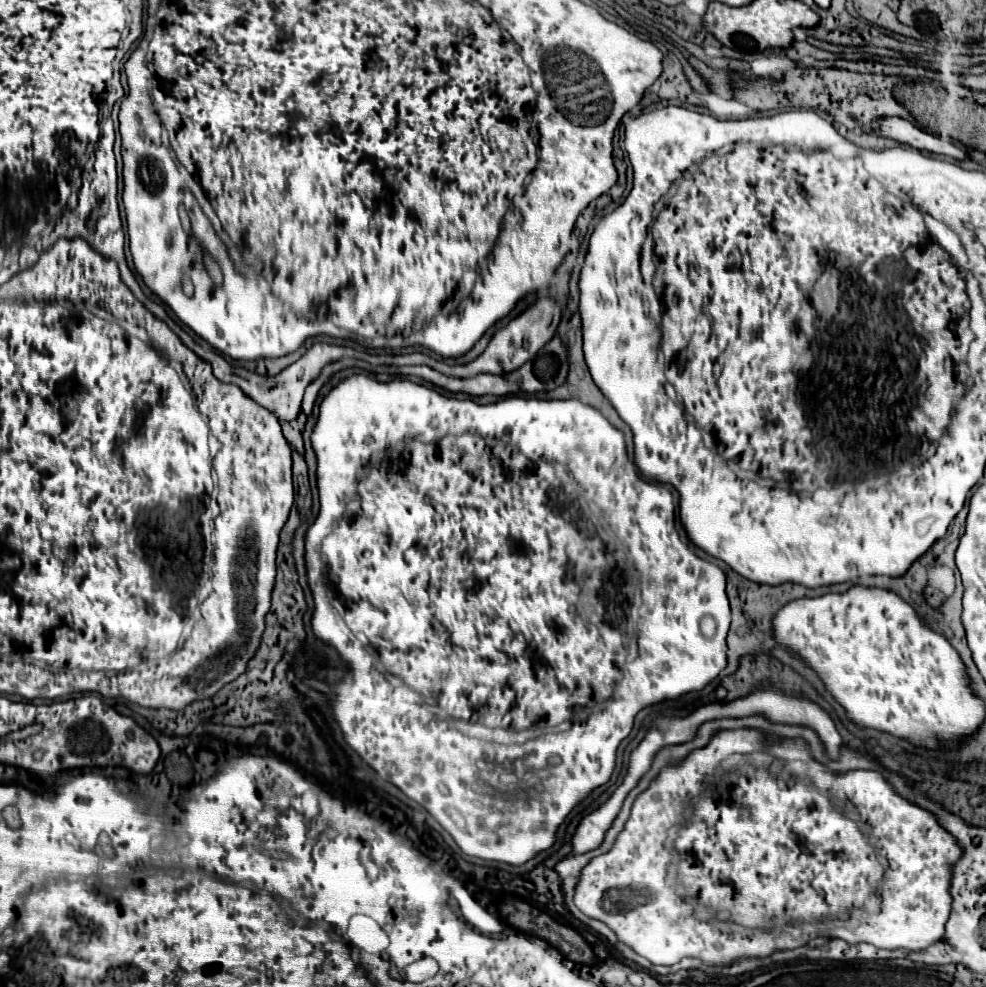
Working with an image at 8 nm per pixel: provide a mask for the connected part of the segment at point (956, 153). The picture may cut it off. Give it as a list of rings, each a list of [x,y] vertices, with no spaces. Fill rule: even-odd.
[[[883,118],[879,122],[879,126],[875,128],[877,134],[881,136],[889,136],[893,140],[899,140],[903,144],[909,144],[917,150],[929,150],[929,152],[935,152],[935,154],[945,154],[945,156],[951,156],[955,160],[967,160],[969,154],[961,148],[957,148],[955,144],[935,136],[935,134],[929,134],[921,128],[917,128],[913,122],[909,120],[903,120],[903,118]]]

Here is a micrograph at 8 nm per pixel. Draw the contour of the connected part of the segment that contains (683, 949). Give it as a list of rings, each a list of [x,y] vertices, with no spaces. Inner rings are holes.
[[[727,730],[727,732],[719,732],[711,738],[709,746],[703,748],[703,750],[695,750],[691,752],[683,764],[679,766],[669,766],[669,768],[663,768],[663,772],[657,776],[657,780],[651,782],[651,788],[645,790],[633,804],[633,810],[631,810],[631,818],[627,820],[625,824],[625,830],[619,834],[617,842],[613,844],[613,848],[607,852],[607,854],[601,854],[597,858],[593,858],[585,868],[583,868],[583,874],[581,874],[581,880],[575,888],[575,904],[581,912],[585,912],[589,918],[595,918],[595,920],[601,920],[605,922],[615,934],[617,938],[631,946],[639,956],[647,958],[651,964],[663,964],[663,966],[673,966],[677,964],[681,958],[685,956],[695,956],[695,958],[701,958],[705,964],[713,966],[713,964],[731,964],[733,960],[737,958],[749,958],[749,956],[769,956],[777,950],[791,950],[801,946],[804,946],[809,940],[823,936],[826,938],[841,938],[850,944],[858,944],[859,942],[869,942],[877,948],[887,948],[887,950],[895,950],[895,948],[905,948],[905,950],[925,950],[927,946],[939,942],[945,934],[945,922],[949,918],[949,912],[951,912],[951,894],[949,894],[949,884],[951,884],[951,866],[957,862],[957,858],[961,856],[961,848],[957,844],[957,840],[947,832],[943,830],[939,824],[937,824],[937,818],[927,812],[927,810],[921,810],[919,806],[907,802],[905,798],[901,798],[893,786],[889,782],[885,782],[885,778],[875,772],[875,770],[855,770],[855,772],[847,772],[845,776],[833,776],[829,774],[821,764],[817,764],[815,760],[809,758],[809,752],[807,752],[807,746],[803,740],[789,740],[789,742],[779,742],[775,738],[771,738],[771,744],[773,744],[773,758],[779,758],[781,762],[803,762],[805,764],[805,778],[807,782],[811,784],[805,784],[805,782],[787,782],[785,776],[783,776],[783,768],[781,764],[773,764],[769,770],[755,770],[751,766],[749,760],[745,760],[741,766],[739,766],[739,774],[733,778],[733,784],[729,786],[729,794],[727,798],[719,798],[715,796],[713,800],[701,796],[705,786],[711,782],[715,770],[719,768],[719,764],[733,756],[733,754],[741,754],[741,756],[749,756],[753,752],[759,752],[759,746],[763,742],[763,736],[757,732],[757,730]],[[813,786],[819,786],[819,790],[827,790],[827,794],[831,794],[833,798],[837,798],[839,802],[843,802],[843,810],[847,810],[847,814],[859,814],[859,822],[867,824],[869,826],[869,834],[871,838],[875,840],[873,846],[869,842],[869,836],[865,830],[861,830],[863,826],[857,824],[855,820],[851,820],[843,810],[839,808],[833,808],[829,804],[829,798],[825,794],[821,794],[817,788]],[[695,796],[701,796],[693,808],[693,816],[691,820],[679,830],[679,838],[677,838],[677,850],[679,850],[679,856],[676,858],[675,868],[677,874],[676,886],[669,886],[668,877],[663,878],[660,876],[660,866],[669,866],[671,858],[667,854],[672,853],[668,845],[671,846],[671,839],[667,838],[667,830],[671,826],[679,826],[679,822],[685,822],[687,820],[687,814],[685,814],[685,806],[689,804],[691,798]]]

